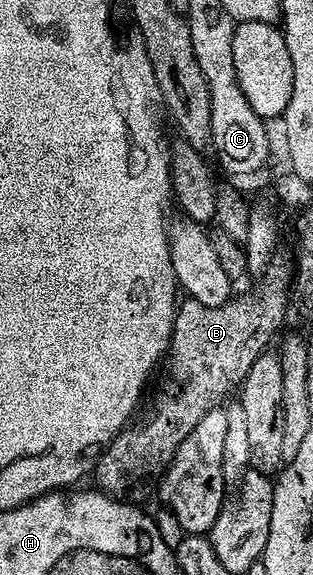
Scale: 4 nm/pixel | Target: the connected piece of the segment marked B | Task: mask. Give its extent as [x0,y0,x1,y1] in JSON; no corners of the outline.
[92,255,292,503]

